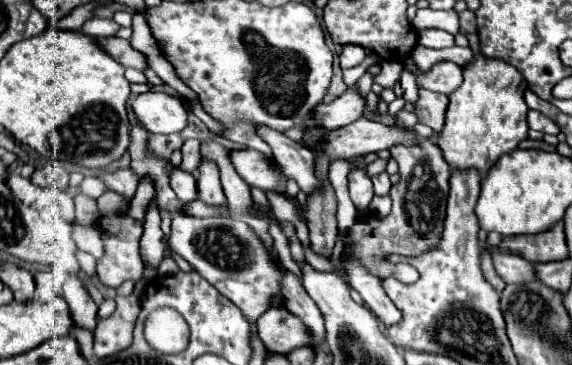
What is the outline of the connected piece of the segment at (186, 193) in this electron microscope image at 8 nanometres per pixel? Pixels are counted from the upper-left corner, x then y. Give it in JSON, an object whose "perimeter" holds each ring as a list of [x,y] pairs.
{"perimeter":[[[173,169],[169,175],[169,185],[179,197],[181,203],[189,203],[197,197],[197,183],[195,177],[183,169]]]}

